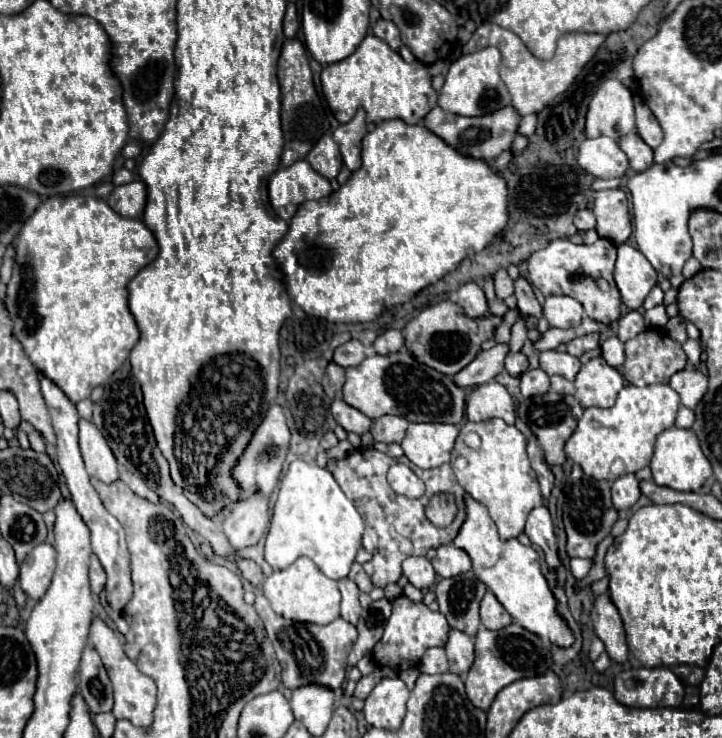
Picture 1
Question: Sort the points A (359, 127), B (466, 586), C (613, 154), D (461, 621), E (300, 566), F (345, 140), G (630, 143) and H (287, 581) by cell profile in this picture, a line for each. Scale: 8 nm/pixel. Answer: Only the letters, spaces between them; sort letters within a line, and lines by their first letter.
A F
B D
C
E H
G

